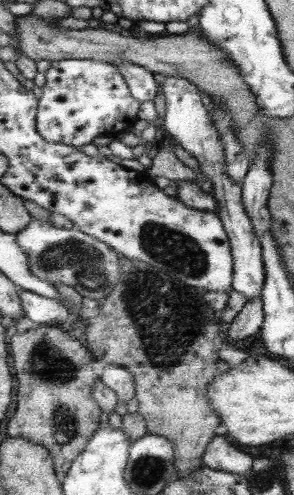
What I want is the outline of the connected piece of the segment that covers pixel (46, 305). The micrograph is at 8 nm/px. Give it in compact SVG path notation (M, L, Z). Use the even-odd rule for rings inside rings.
M24 290L19 293L22 306L30 321L51 326L66 327L74 319L74 314L64 304Z

